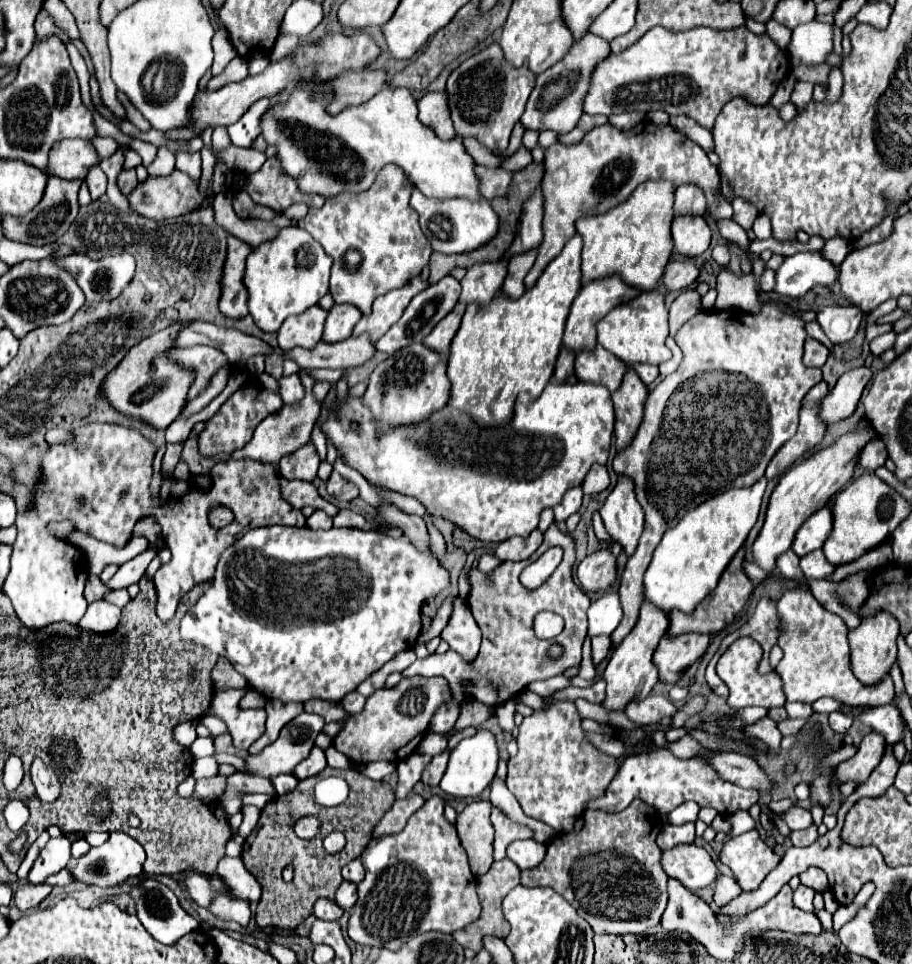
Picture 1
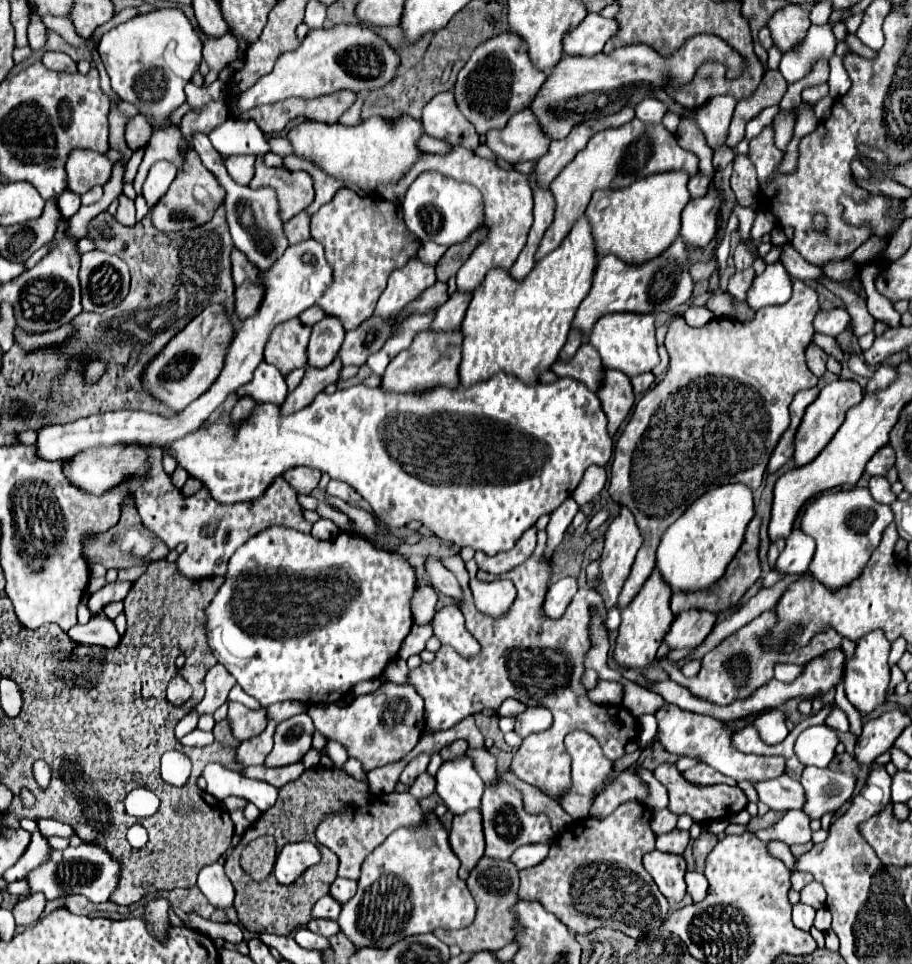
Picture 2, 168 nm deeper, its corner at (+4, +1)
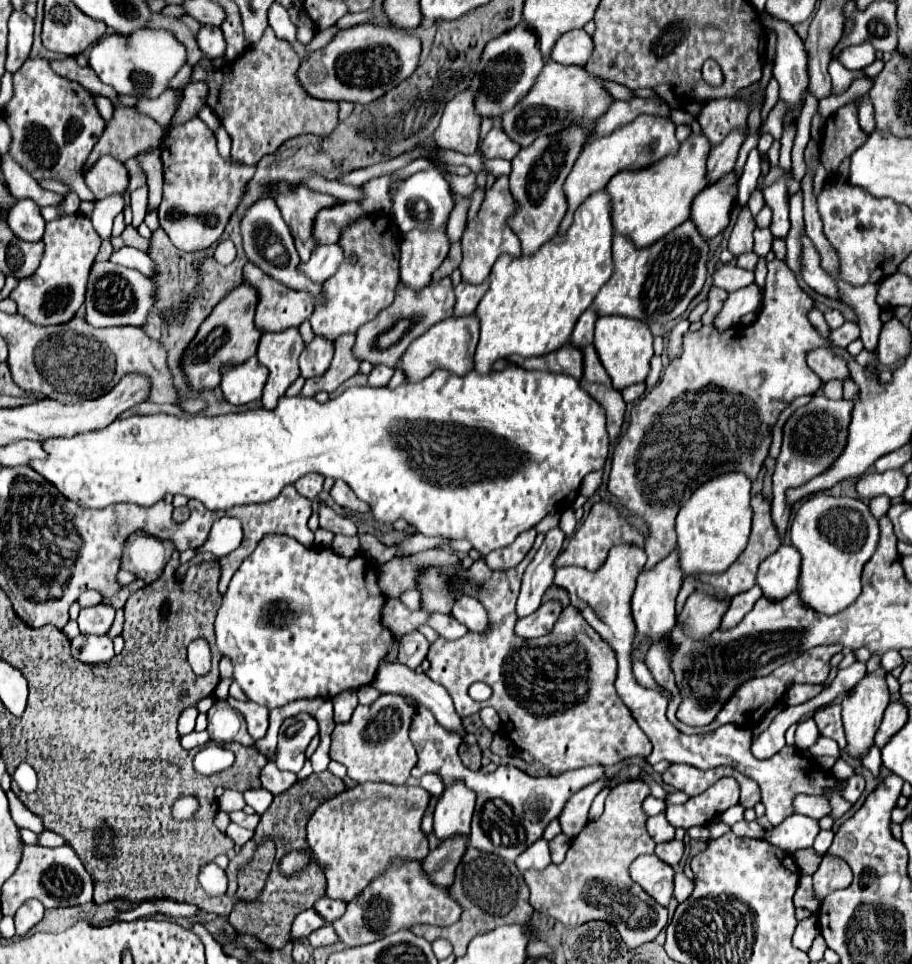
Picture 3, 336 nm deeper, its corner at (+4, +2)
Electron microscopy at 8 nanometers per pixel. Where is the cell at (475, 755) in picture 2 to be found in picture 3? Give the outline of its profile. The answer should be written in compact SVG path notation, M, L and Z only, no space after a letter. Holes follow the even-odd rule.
M381 661L379 669L377 669L377 677L373 679L373 683L381 693L399 693L399 695L407 695L407 697L413 697L415 701L419 701L425 709L429 709L435 719L445 725L445 729L457 729L457 733L461 733L461 739L467 735L463 723L461 723L461 717L455 713L455 707L453 707L453 701L449 697L449 693L445 691L445 687L437 685L435 681L431 681L427 675L423 673L417 673L413 669L409 669L407 665L403 663L389 663L389 661Z

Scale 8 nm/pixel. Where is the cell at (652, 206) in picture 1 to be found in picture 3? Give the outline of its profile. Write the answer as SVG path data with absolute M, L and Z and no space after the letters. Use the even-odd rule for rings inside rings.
M691 135L685 143L681 143L677 155L657 161L657 165L651 165L649 169L621 171L617 177L611 177L605 191L611 197L611 223L615 233L625 235L637 249L643 249L687 221L695 195L707 187L705 161L709 149L711 143L707 137Z

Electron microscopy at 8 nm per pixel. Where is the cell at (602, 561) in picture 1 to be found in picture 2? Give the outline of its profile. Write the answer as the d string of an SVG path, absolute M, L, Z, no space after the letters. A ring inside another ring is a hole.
M563 578L563 580L555 582L545 594L543 616L549 620L561 618L575 592L577 592L577 580L575 578Z

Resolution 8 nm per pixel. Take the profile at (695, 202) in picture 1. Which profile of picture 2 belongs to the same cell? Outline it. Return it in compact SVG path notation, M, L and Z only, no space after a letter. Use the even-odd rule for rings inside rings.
M695 174L691 176L689 180L689 192L691 192L691 198L701 198L705 196L707 188L709 188L709 182L711 182L711 176L705 176L705 174Z

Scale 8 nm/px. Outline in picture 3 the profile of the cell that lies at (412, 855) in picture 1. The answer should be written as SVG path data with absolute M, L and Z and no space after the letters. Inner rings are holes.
M393 859L385 873L379 873L349 905L345 915L333 921L335 933L345 947L357 947L373 943L397 931L409 931L413 925L453 925L459 921L463 909L449 893L449 887L439 887L425 873L421 861Z

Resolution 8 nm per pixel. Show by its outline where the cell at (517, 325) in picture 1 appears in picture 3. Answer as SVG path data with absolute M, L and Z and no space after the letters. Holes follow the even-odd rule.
M599 191L582 203L565 235L553 237L529 257L513 259L501 255L491 269L489 289L475 309L481 337L473 355L473 369L487 375L501 357L541 357L569 343L579 315L593 303L593 293L613 273L611 239L609 197L605 191Z

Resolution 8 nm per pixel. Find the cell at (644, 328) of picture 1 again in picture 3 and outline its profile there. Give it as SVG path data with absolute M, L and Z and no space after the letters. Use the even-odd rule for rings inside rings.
M607 315L599 317L595 325L595 349L597 355L607 369L609 377L613 379L615 389L625 389L633 383L645 381L649 375L649 361L653 357L653 335L649 331L649 325L639 319L629 319L621 315Z

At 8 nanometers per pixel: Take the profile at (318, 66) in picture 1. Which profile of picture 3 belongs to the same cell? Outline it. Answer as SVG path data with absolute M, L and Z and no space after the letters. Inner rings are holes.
M361 23L339 29L337 35L319 51L313 51L297 69L301 87L315 99L371 103L395 85L405 81L417 67L421 41L401 29L387 29L373 23Z

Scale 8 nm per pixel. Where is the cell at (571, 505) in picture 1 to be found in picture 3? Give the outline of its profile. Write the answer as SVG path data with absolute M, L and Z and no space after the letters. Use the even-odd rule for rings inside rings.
M555 527L545 533L545 541L541 549L537 551L535 559L531 561L531 565L525 569L525 575L523 575L523 585L517 601L519 617L533 613L539 607L543 593L553 583L553 577L555 577L553 561L561 553L563 541L565 541L565 533L561 531L561 527Z

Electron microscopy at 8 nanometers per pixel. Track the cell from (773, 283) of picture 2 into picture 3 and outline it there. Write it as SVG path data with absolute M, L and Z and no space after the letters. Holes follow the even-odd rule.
M757 283L745 287L737 293L731 293L725 301L725 307L721 309L721 313L715 319L715 327L717 329L729 329L729 327L737 325L743 315L753 313L753 311L759 309L761 295L763 295L763 291Z

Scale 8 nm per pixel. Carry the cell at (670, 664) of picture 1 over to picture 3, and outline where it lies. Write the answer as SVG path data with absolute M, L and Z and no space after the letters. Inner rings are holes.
M697 591L687 599L685 609L677 615L677 625L681 625L689 637L709 637L709 633L719 627L727 605L729 601L715 601L713 597Z

